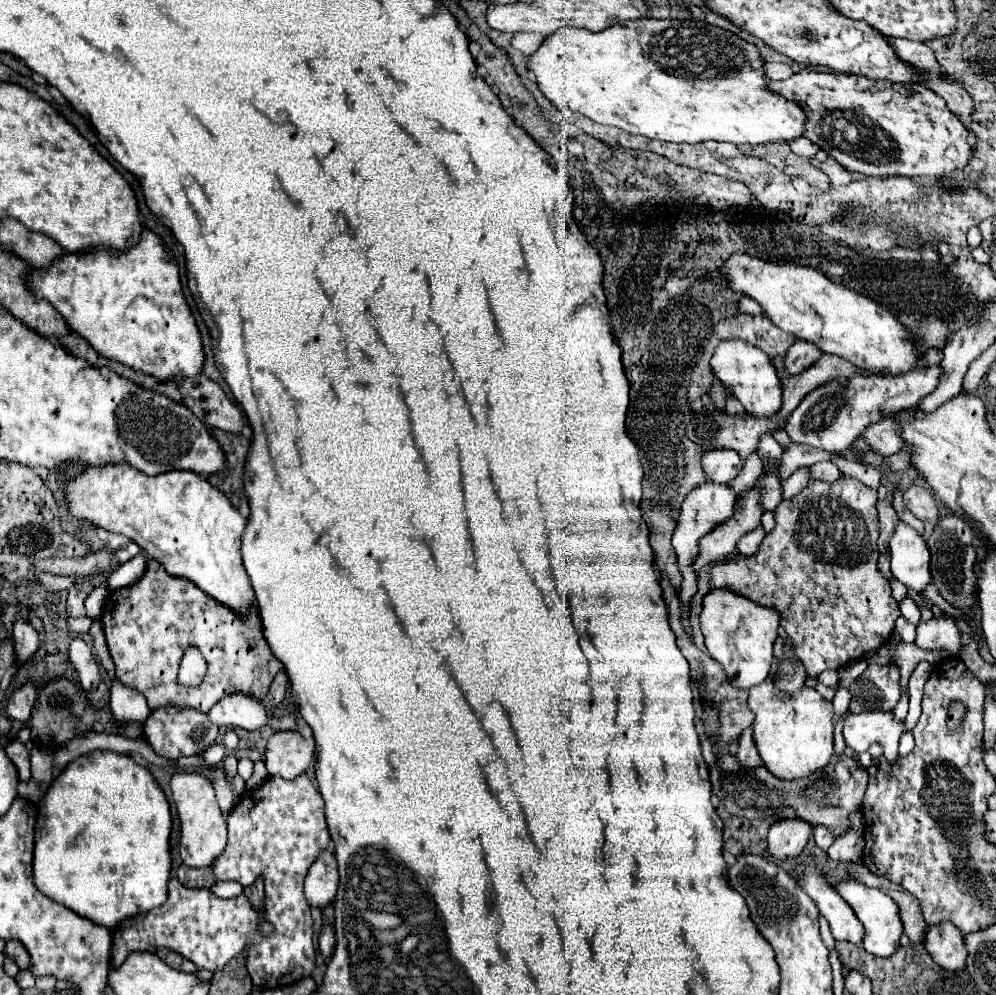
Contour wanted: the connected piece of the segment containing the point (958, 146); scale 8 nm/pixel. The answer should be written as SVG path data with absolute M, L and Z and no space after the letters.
M802 70L786 80L770 82L768 90L800 104L808 118L804 126L804 136L810 142L818 144L830 158L834 158L850 172L880 178L908 176L944 180L950 172L962 170L970 162L972 146L968 144L968 128L948 110L940 96L932 94L932 90L924 88L922 84L894 84L884 80L870 80L864 76Z

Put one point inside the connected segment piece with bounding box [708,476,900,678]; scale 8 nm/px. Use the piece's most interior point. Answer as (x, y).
(818, 568)

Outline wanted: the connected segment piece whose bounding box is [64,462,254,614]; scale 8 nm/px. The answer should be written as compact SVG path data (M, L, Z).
M118 462L98 468L86 466L82 474L66 480L64 492L68 512L74 518L124 534L150 558L158 560L168 574L192 580L200 590L234 612L248 614L250 606L254 606L254 590L240 556L240 536L246 518L206 478L186 470L146 476L130 464Z

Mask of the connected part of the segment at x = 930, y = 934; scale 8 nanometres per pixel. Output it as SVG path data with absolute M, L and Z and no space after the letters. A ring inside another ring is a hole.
M952 922L928 926L924 934L924 948L932 960L944 970L962 970L968 956L964 948L964 936ZM932 938L932 942L930 942Z

